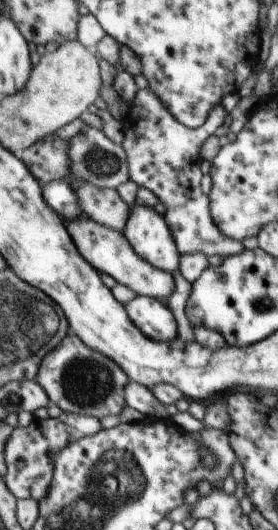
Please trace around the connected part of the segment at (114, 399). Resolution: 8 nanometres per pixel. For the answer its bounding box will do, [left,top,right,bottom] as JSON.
[35,334,129,420]

